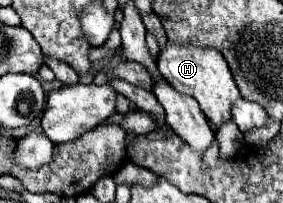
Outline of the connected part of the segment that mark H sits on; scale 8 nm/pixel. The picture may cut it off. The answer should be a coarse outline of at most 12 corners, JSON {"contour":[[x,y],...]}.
{"contour":[[167,43],[173,89],[219,129],[241,93],[221,53]]}

